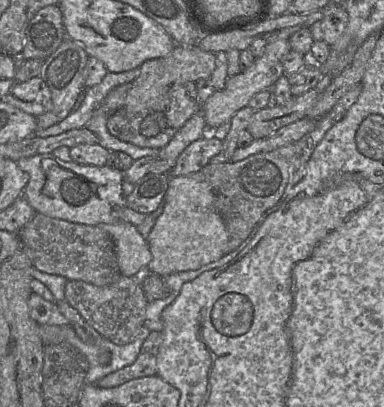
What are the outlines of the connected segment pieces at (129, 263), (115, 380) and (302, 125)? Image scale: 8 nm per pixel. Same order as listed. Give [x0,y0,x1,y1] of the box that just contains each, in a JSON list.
[[98,221,152,277],[96,331,161,388],[231,117,318,162]]

